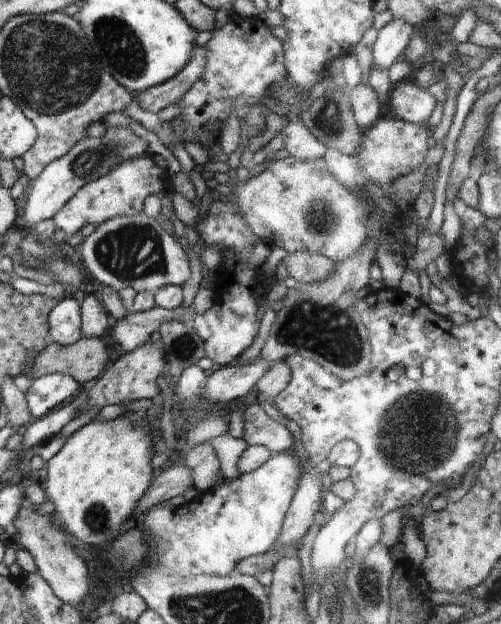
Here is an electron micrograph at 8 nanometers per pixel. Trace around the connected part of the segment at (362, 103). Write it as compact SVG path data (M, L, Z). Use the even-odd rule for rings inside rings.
M366 82L359 83L348 92L348 101L354 121L361 130L368 129L381 117L381 105L378 94Z

